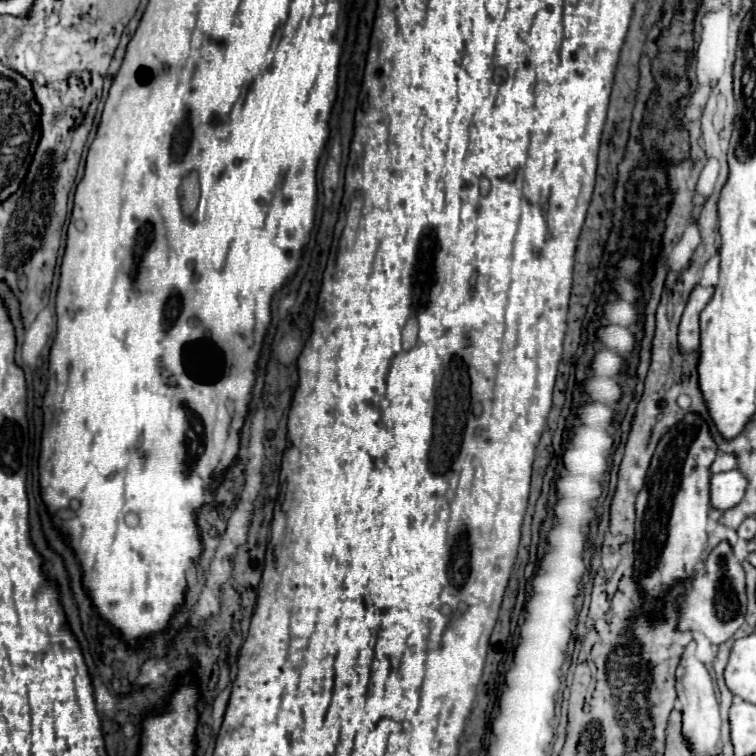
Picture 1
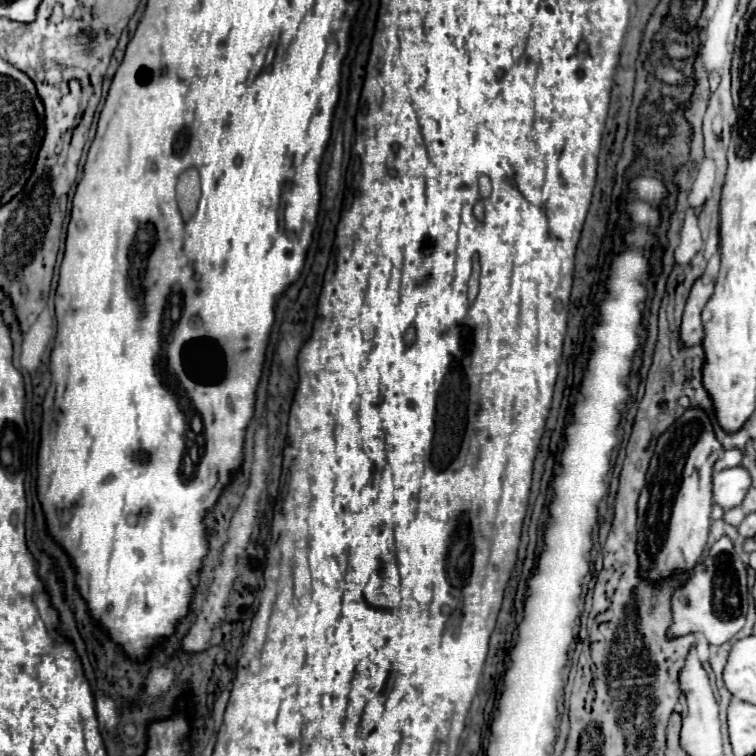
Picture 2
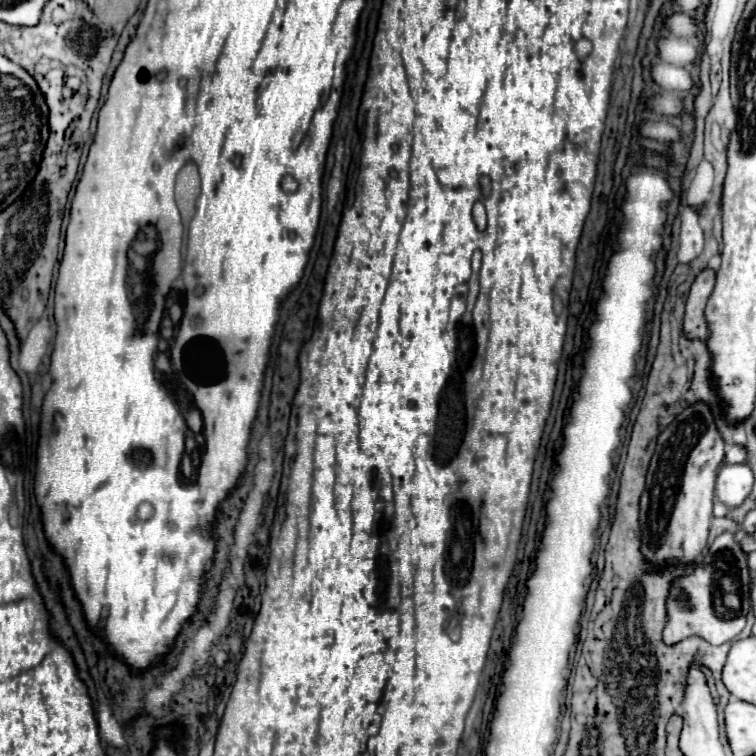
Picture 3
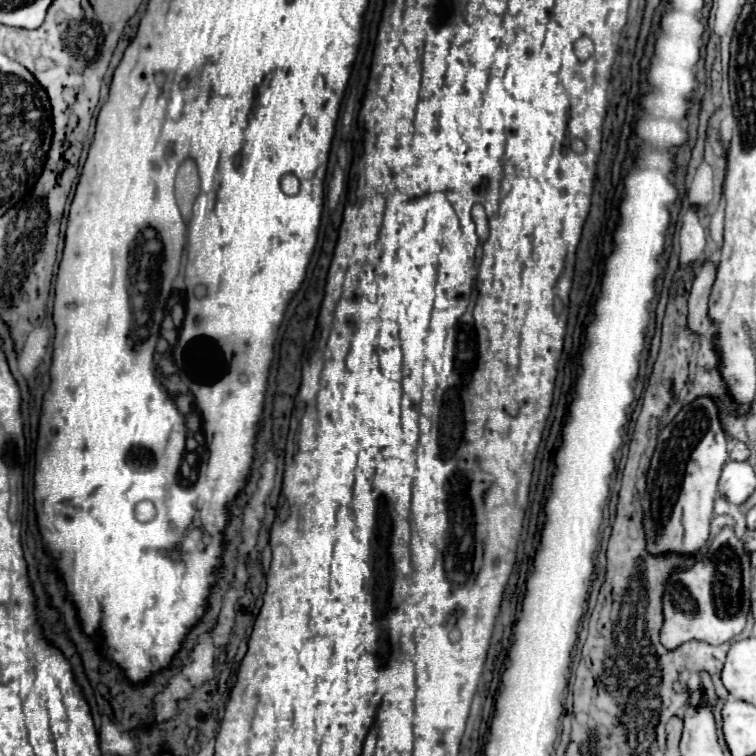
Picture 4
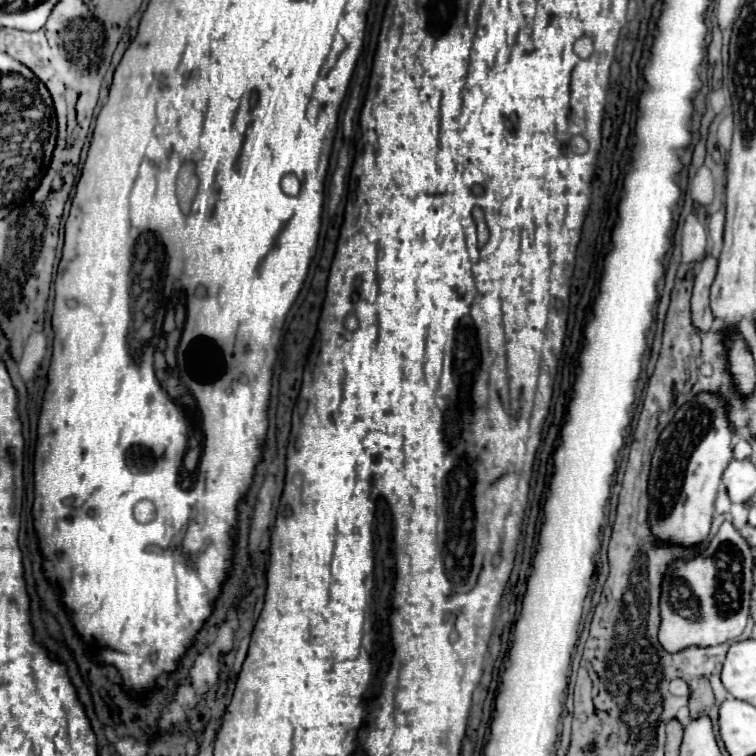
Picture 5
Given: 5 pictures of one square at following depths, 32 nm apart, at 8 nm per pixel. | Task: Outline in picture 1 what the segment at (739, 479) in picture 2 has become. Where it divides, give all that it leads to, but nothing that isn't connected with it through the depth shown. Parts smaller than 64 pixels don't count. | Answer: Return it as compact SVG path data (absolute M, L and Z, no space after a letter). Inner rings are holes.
M740 470L720 472L710 478L710 504L712 508L724 512L736 506L746 490L746 478Z

